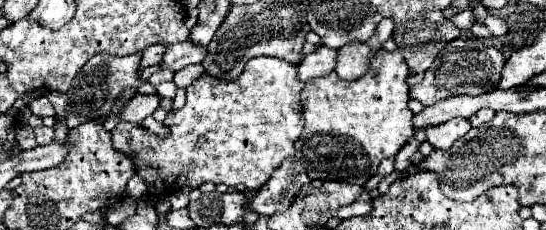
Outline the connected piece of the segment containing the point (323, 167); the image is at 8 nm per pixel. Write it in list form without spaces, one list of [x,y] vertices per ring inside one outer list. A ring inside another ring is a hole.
[[[378,50],[368,72],[358,80],[346,82],[330,72],[306,82],[304,90],[300,92],[300,102],[304,106],[304,130],[296,142],[296,158],[302,162],[302,166],[306,166],[310,180],[338,180],[364,186],[368,178],[376,174],[376,168],[384,158],[392,158],[400,152],[400,148],[414,136],[414,114],[408,108],[408,74],[408,66],[398,50]]]

